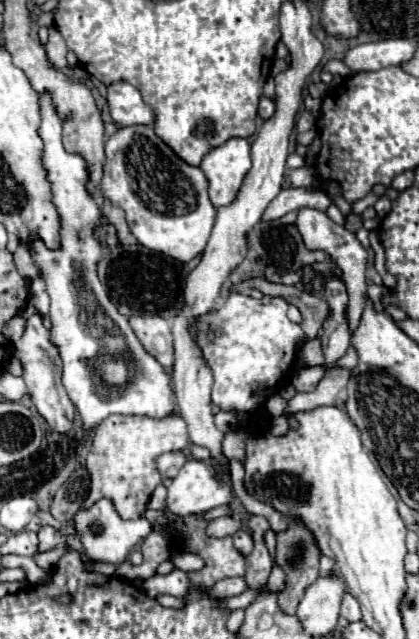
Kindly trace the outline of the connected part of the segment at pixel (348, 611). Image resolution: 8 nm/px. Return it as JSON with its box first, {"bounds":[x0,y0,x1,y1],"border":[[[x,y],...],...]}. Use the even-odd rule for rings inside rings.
{"bounds":[340,593,360,621],"border":[[[344,593],[344,597],[342,597],[342,611],[340,611],[340,615],[346,617],[348,621],[358,621],[360,619],[360,605],[350,593]]]}

